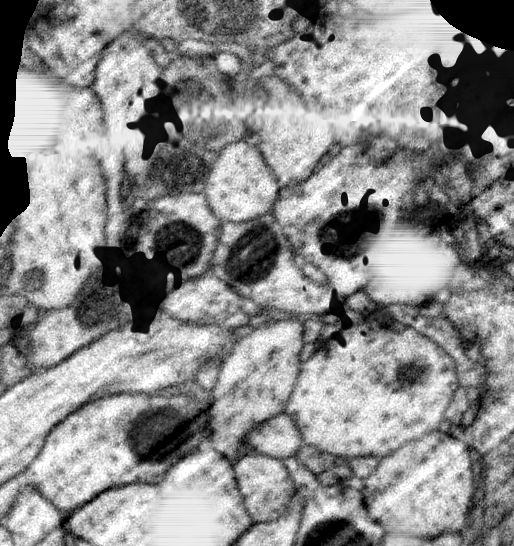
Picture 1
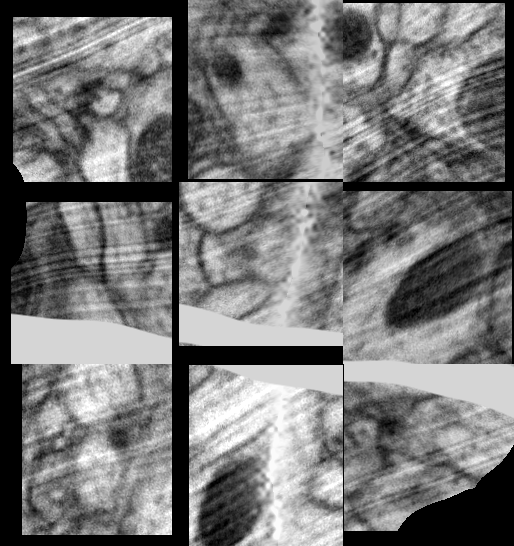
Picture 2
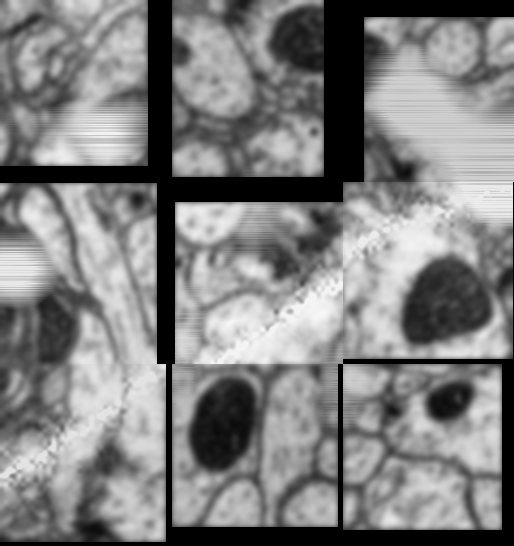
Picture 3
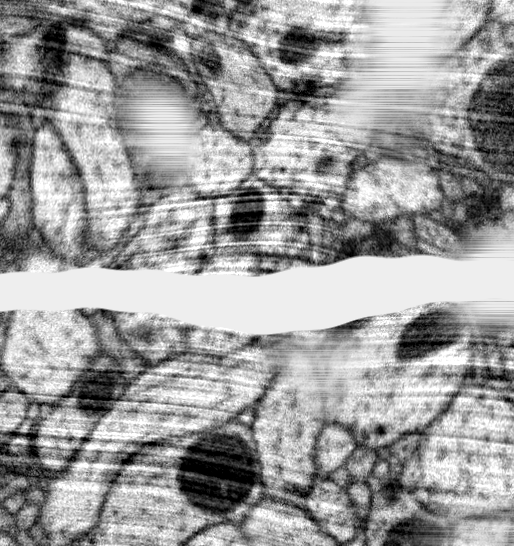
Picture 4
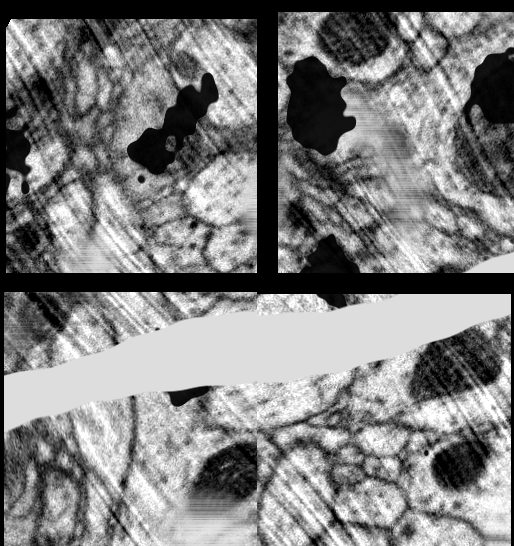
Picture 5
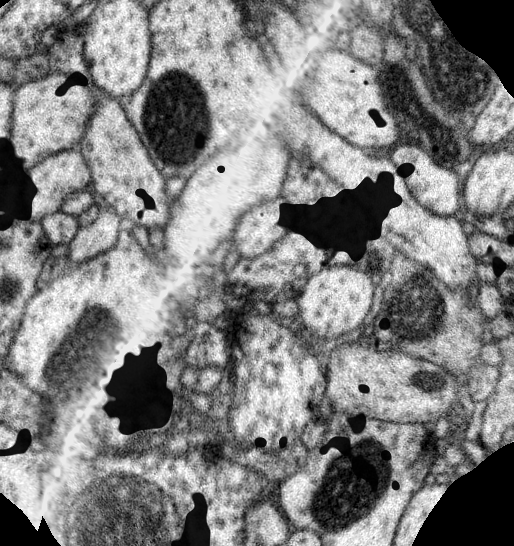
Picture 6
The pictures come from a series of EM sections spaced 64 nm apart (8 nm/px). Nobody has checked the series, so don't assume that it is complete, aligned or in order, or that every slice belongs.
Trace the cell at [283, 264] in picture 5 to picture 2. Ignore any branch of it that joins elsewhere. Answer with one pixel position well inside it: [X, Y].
[227, 303]

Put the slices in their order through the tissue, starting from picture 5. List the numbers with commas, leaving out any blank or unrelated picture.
5, 3, 6, 2, 4, 1

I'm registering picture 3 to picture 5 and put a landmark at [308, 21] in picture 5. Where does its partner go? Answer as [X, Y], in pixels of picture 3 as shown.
[270, 16]

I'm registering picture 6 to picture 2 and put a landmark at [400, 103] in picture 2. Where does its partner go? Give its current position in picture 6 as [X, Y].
[236, 484]

